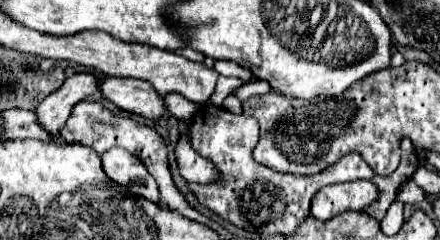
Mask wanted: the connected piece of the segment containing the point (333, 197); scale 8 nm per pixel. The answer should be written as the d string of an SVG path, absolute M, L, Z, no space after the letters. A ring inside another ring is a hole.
M367 180L331 184L321 188L311 204L311 216L331 220L345 210L365 210L379 198L379 188Z

